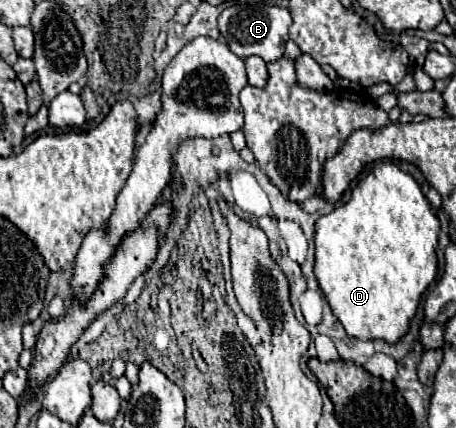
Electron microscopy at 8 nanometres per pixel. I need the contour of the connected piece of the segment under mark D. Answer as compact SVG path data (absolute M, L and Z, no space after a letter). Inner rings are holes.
M393 161L375 163L369 175L357 183L345 205L319 217L315 225L313 273L333 309L333 315L341 321L347 335L361 341L383 339L387 343L397 343L409 331L409 321L419 307L421 295L437 277L435 249L439 231L439 221L417 181L401 171Z

